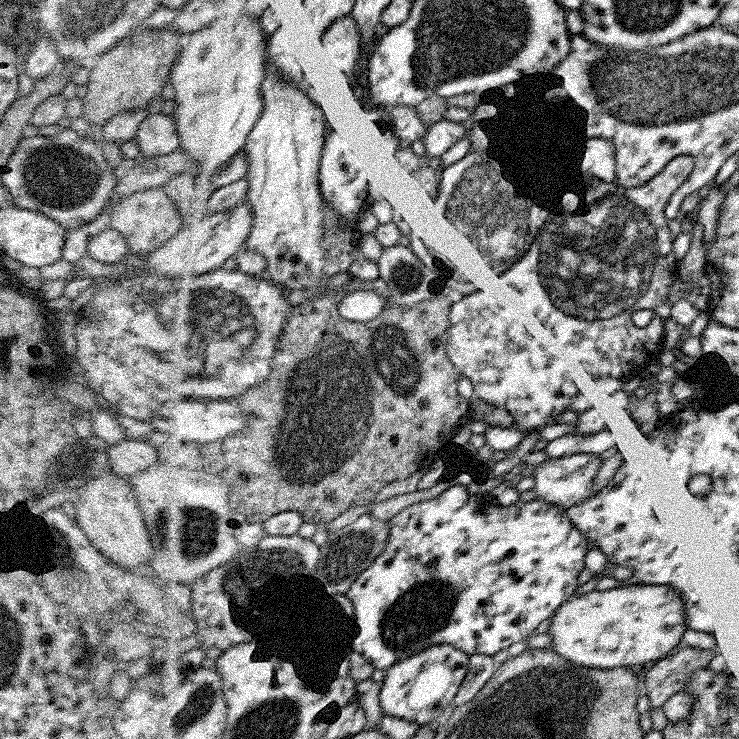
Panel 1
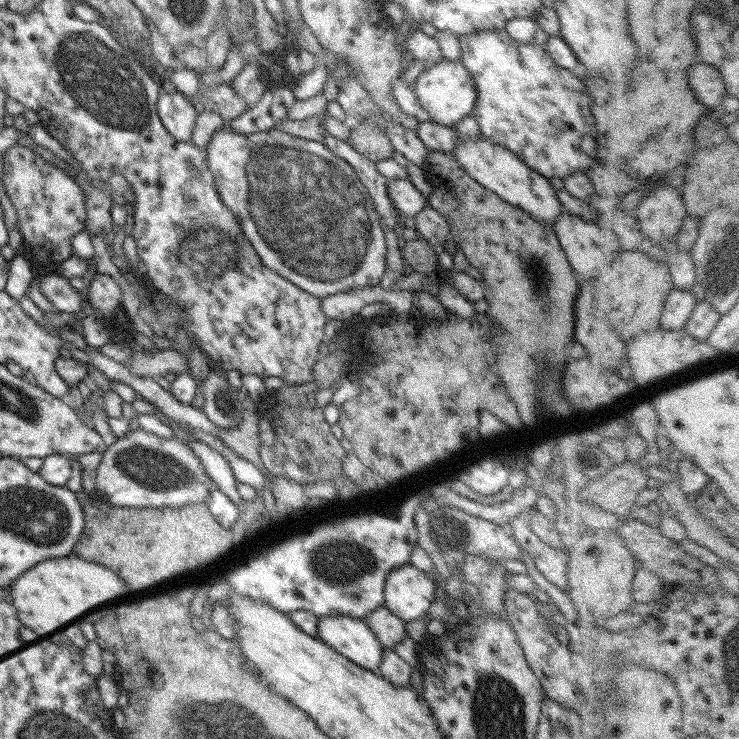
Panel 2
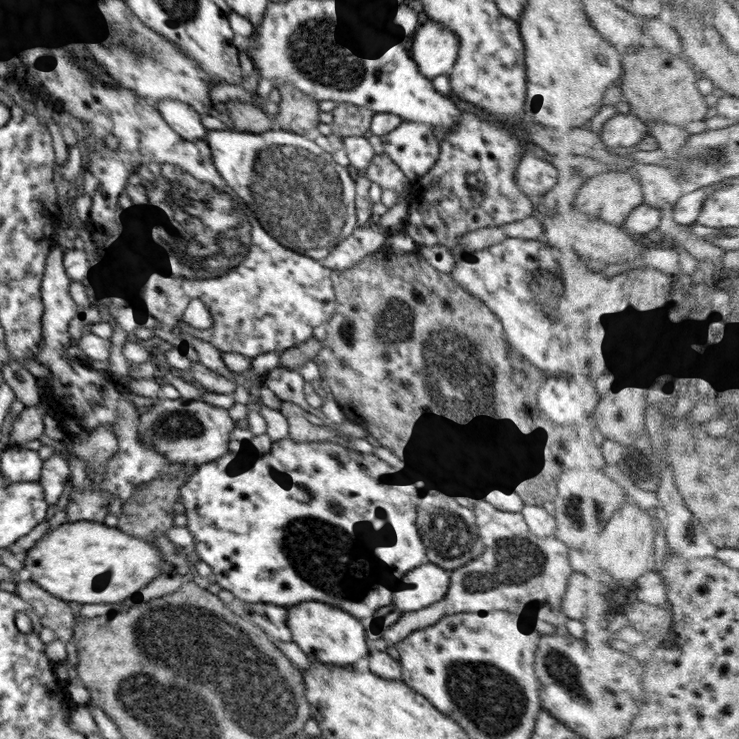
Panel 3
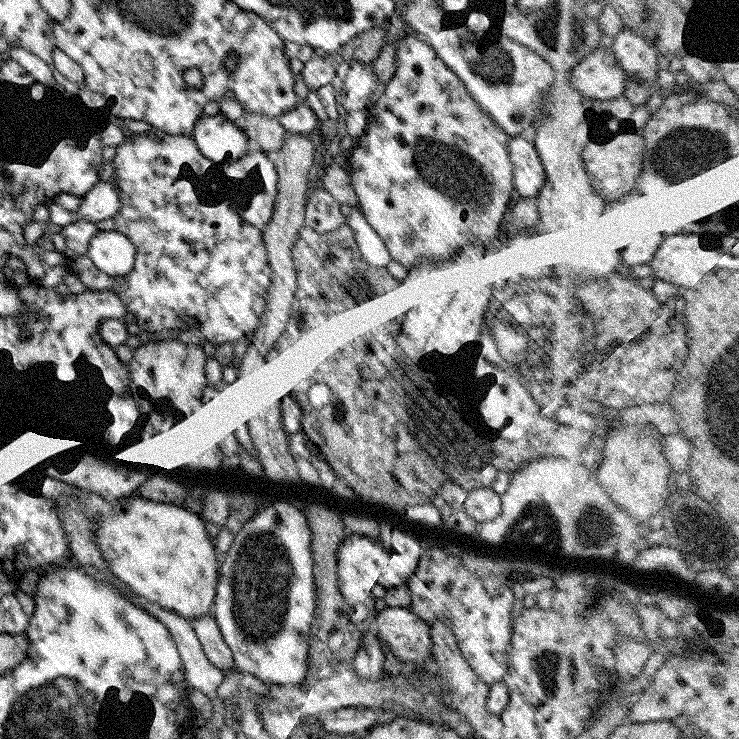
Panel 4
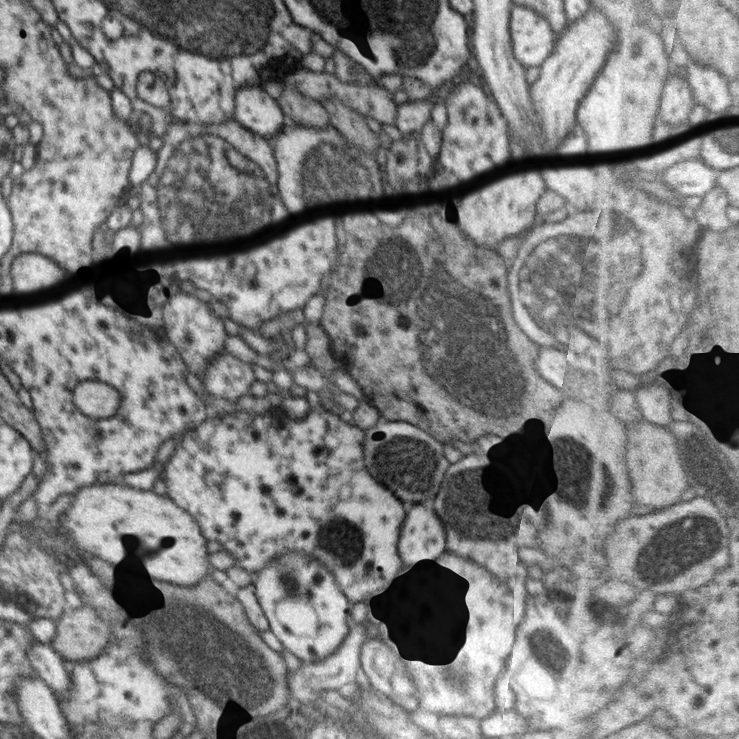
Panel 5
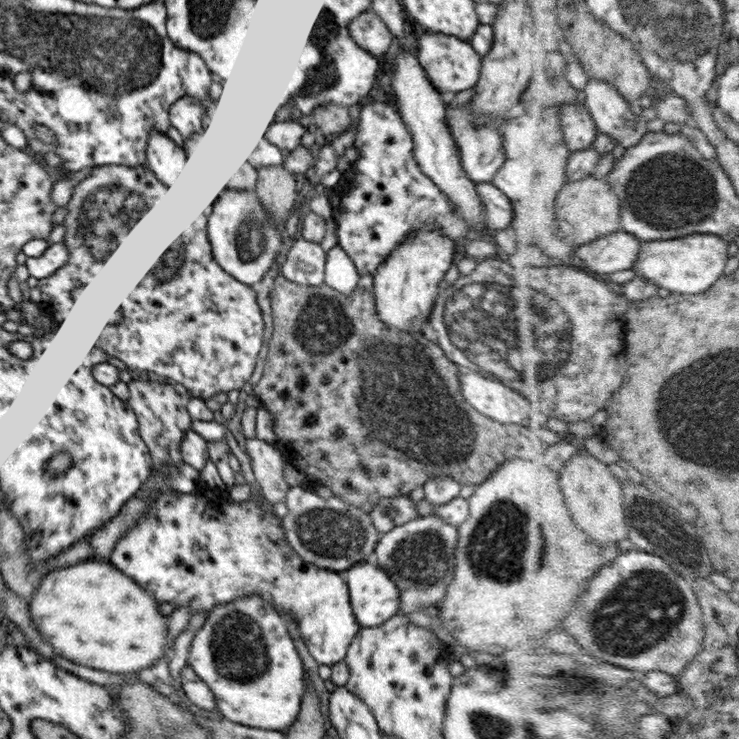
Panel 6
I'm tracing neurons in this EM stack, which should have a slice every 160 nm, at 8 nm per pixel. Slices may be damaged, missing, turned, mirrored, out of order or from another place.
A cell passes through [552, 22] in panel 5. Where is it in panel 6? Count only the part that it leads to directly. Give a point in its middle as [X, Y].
[434, 5]

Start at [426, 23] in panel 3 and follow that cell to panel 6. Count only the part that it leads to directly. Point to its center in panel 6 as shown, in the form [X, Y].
[452, 66]

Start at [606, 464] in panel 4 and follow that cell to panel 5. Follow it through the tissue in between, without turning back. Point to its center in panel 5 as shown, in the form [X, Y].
[657, 465]

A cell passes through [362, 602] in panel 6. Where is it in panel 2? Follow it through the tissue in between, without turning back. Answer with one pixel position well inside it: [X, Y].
[409, 593]

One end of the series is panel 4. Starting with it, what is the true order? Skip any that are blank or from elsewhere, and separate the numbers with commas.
4, 6, 5, 1, 3, 2

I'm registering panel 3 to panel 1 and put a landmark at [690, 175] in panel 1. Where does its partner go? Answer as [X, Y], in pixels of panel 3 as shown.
[92, 116]

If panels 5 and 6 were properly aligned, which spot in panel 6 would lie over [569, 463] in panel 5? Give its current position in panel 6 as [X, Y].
[505, 526]

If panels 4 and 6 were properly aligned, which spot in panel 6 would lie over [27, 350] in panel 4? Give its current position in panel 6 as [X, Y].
[12, 375]

